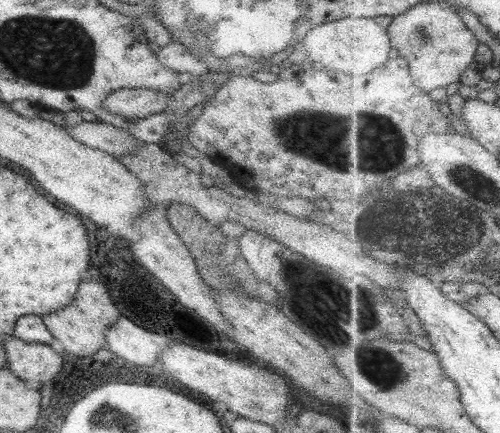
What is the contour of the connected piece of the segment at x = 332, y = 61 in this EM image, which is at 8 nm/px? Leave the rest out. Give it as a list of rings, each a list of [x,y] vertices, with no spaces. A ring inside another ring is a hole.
[[[344,18],[338,22],[326,22],[316,26],[304,38],[304,46],[312,60],[322,62],[326,68],[352,72],[352,70],[376,70],[386,64],[392,56],[392,38],[376,18]]]

